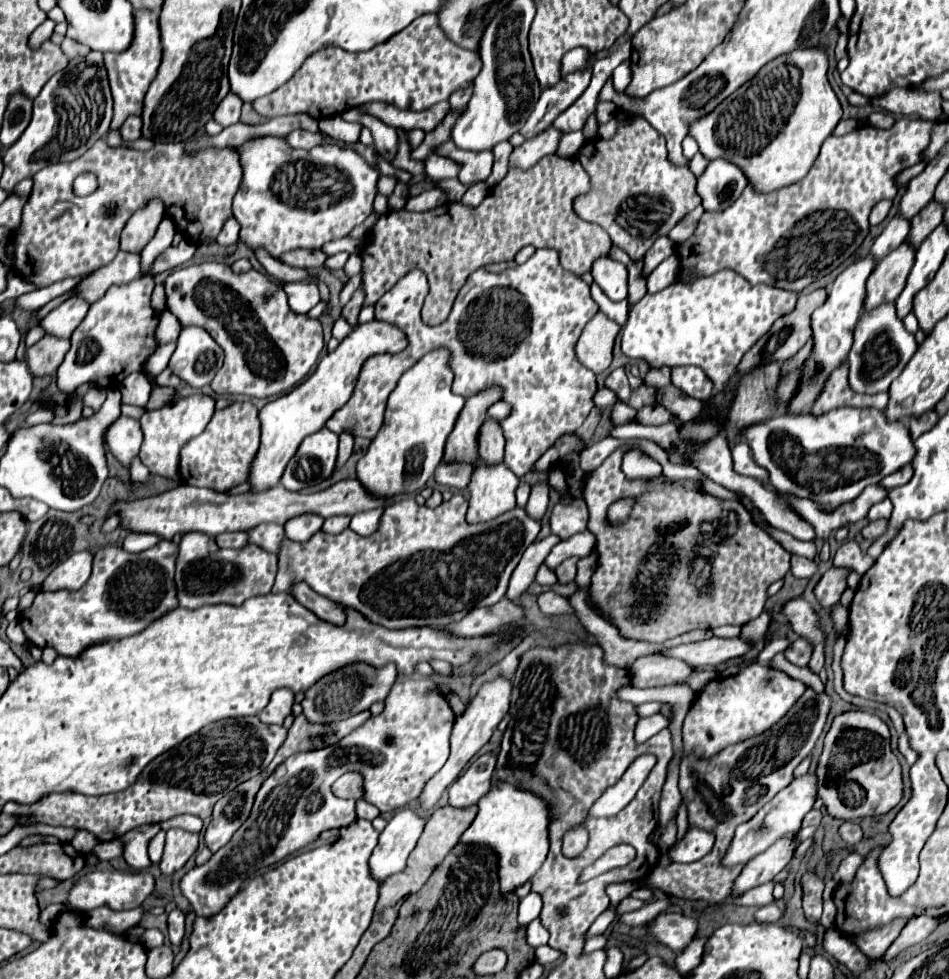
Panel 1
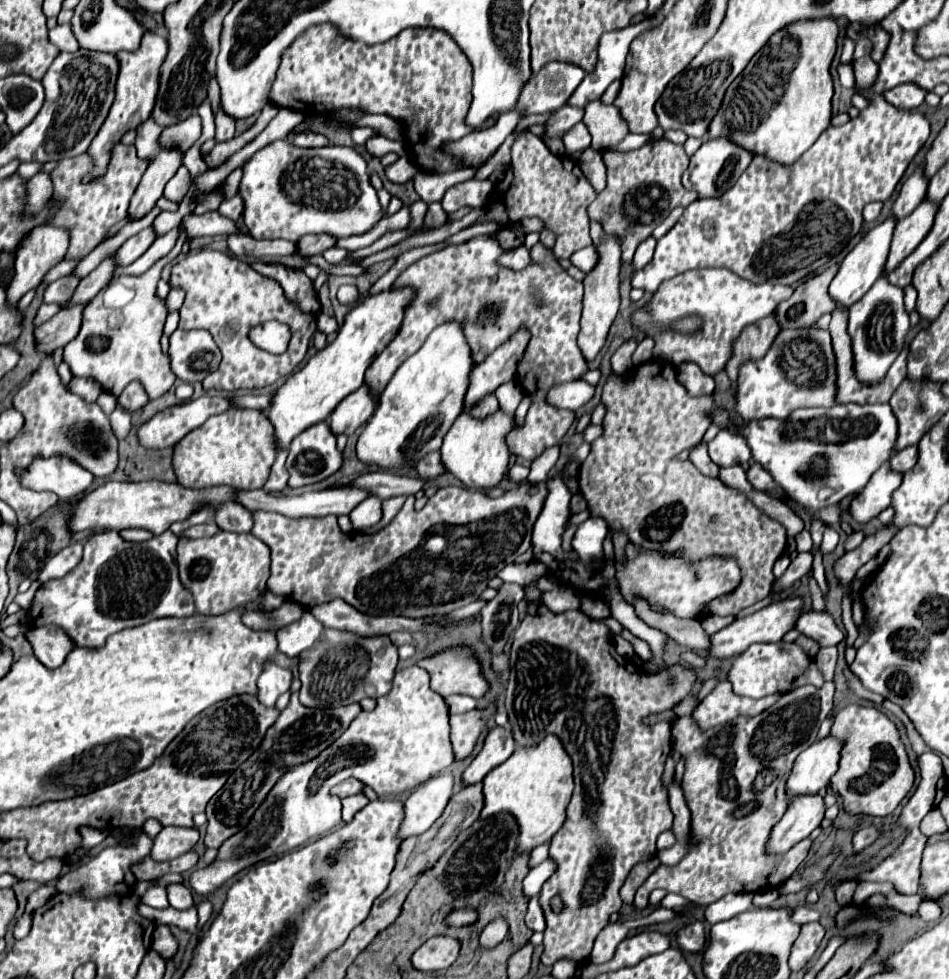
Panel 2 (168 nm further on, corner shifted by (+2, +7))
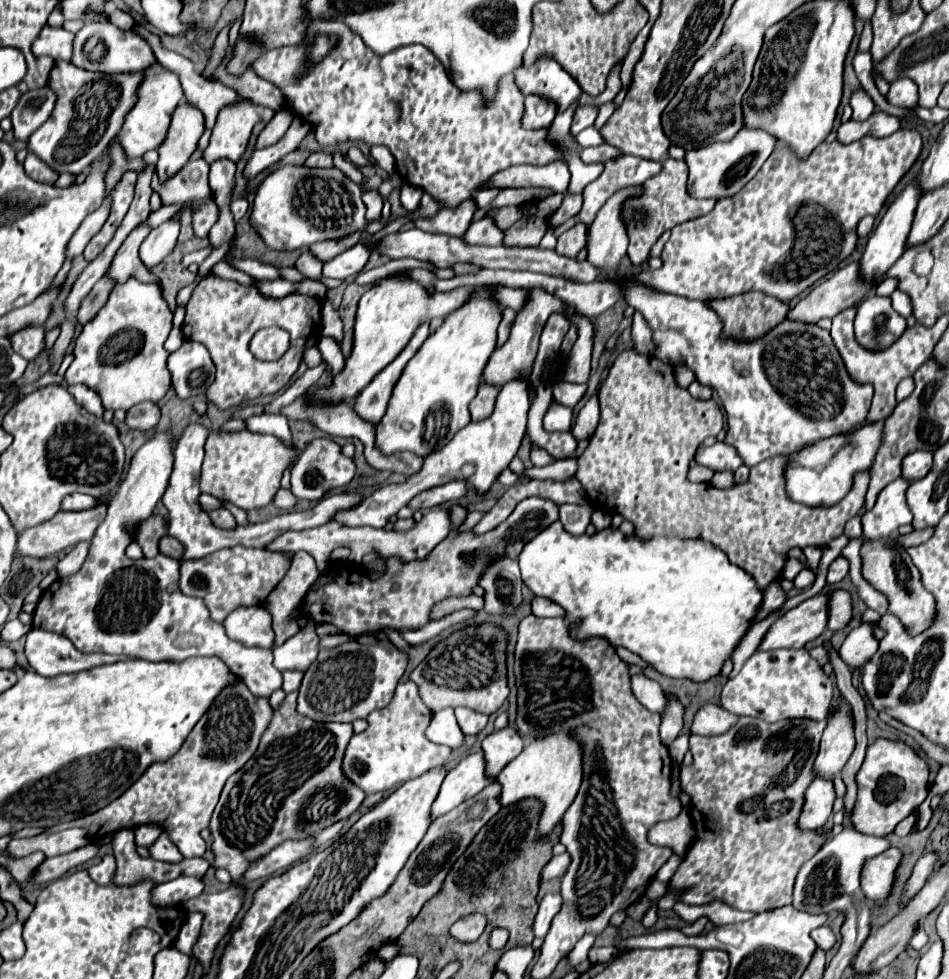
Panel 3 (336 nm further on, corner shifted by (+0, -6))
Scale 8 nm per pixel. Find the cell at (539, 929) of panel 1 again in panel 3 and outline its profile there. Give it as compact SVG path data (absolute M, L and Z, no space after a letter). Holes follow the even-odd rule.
M546 894L542 898L538 914L536 914L536 920L534 920L534 926L532 926L532 932L534 932L536 938L544 938L546 936L546 930L550 928L550 922L556 916L556 912L560 910L560 906L562 906L560 894Z

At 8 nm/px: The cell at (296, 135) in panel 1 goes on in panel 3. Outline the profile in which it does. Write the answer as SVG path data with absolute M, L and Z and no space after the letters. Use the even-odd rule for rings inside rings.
M312 152L306 158L308 168L332 168L332 154L328 152Z

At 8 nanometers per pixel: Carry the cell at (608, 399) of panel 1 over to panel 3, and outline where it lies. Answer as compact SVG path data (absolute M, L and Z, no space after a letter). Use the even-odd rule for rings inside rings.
M552 400L544 416L544 430L548 432L570 430L572 420L574 420L574 408L564 408L564 404L556 404L556 400Z

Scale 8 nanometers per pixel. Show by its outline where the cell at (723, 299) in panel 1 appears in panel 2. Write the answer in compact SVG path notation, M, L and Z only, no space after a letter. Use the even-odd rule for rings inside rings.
M698 269L688 271L672 281L664 283L660 291L652 295L648 305L634 313L636 329L654 337L654 357L666 357L670 363L678 365L682 361L694 361L706 375L714 375L724 369L730 359L730 345L738 337L738 331L748 323L754 323L766 315L772 315L778 303L786 301L794 293L794 287L786 285L754 285L746 279L740 279L728 269ZM696 313L702 317L702 331L698 335L674 335L666 329L658 331L658 323L666 325L670 319Z

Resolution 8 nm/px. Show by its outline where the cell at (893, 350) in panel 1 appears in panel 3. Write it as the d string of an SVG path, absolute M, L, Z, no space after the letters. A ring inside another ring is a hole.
M870 294L860 302L854 332L856 340L864 348L870 348L872 352L890 348L904 334L904 330L906 318L892 308L890 298Z

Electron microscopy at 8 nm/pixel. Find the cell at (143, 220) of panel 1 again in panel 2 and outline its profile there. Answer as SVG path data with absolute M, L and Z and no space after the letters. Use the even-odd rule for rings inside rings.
M178 149L160 151L152 157L152 161L150 161L146 173L142 175L142 181L130 201L128 215L132 219L140 219L156 205L156 201L162 197L164 185L174 177L174 173L178 171L180 165L182 165L182 153Z

